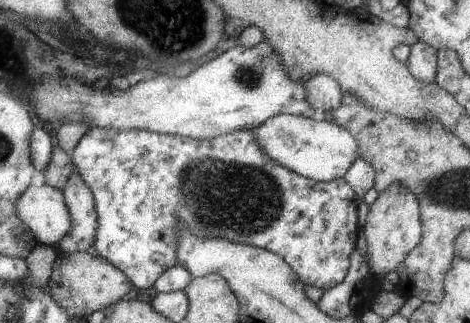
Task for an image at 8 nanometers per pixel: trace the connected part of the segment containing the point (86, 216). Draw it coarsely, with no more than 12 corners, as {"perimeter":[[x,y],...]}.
{"perimeter":[[74,167],[61,189],[73,227],[59,253],[91,251],[97,210],[91,189]]}

